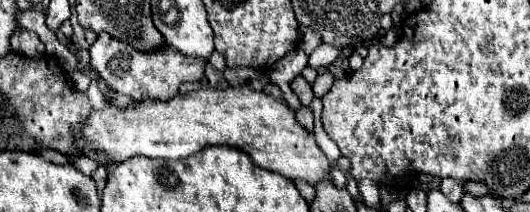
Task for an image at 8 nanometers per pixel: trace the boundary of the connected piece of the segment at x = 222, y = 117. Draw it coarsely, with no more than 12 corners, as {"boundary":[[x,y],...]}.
{"boundary":[[247,86],[91,110],[101,166],[241,148],[309,184],[331,166],[285,102]]}

